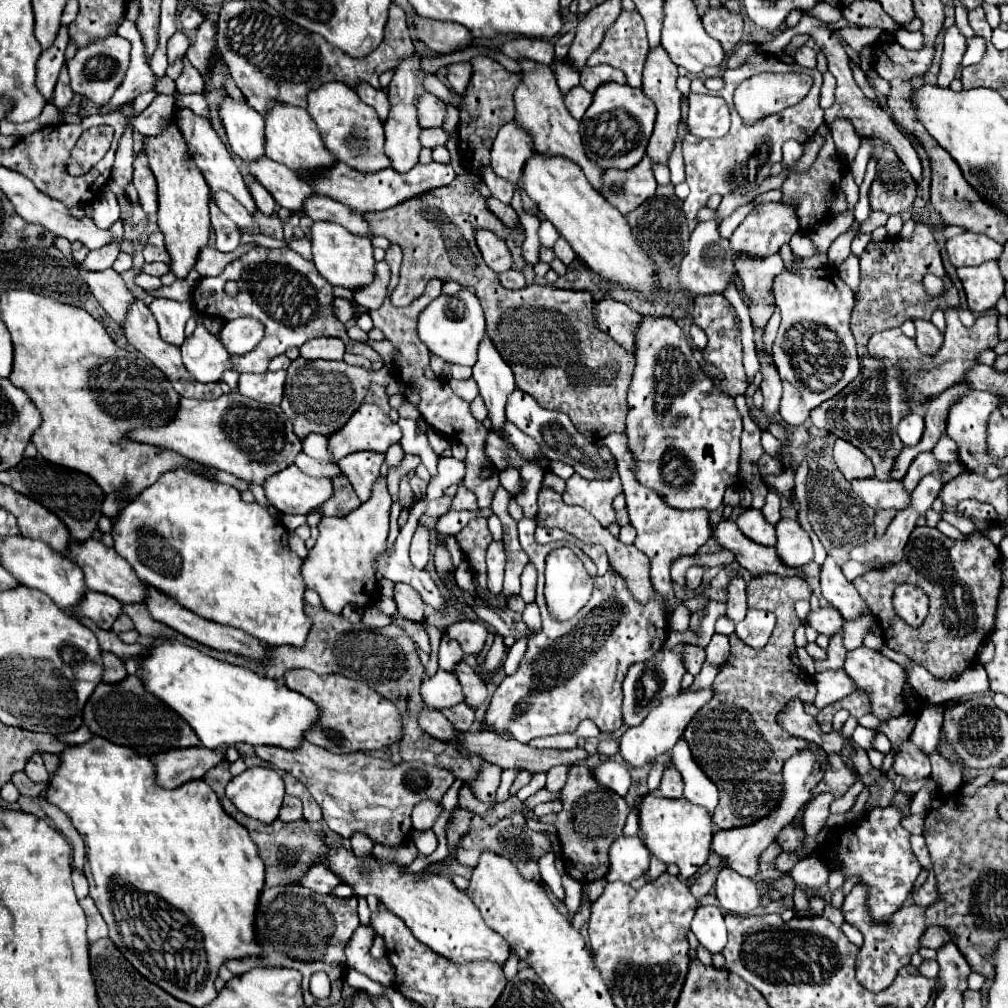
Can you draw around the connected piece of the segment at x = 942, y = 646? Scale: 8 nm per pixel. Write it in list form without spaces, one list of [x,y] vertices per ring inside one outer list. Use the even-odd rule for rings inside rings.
[[[915,527],[901,563],[885,567],[885,571],[867,571],[853,585],[877,617],[885,645],[905,653],[937,679],[947,681],[951,675],[975,665],[977,647],[993,631],[1001,589],[1001,553],[987,537],[977,533],[969,535],[967,541],[953,541],[935,527]],[[901,583],[913,583],[929,595],[929,615],[919,629],[895,617],[891,599],[895,587]]]

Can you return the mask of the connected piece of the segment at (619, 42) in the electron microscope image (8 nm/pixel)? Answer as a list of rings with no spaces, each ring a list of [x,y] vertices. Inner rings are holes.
[[[623,11],[607,29],[601,47],[587,59],[587,65],[611,65],[627,75],[629,87],[641,87],[641,71],[649,53],[643,17],[637,11]]]

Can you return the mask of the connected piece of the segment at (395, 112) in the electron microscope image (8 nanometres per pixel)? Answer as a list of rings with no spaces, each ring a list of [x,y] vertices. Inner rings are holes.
[[[411,55],[399,63],[399,67],[391,79],[391,85],[389,85],[391,113],[389,113],[389,119],[385,121],[385,155],[391,159],[391,167],[397,173],[405,173],[405,171],[413,169],[417,165],[417,159],[421,153],[421,143],[419,143],[421,127],[417,123],[415,101],[425,91],[423,79],[425,79],[425,73],[421,71],[421,59],[417,55]]]

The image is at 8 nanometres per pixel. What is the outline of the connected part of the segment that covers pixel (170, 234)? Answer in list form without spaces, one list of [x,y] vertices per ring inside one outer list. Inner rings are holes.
[[[169,121],[167,129],[157,137],[147,137],[143,141],[143,151],[149,159],[149,169],[153,171],[159,187],[159,219],[157,225],[165,237],[165,247],[171,255],[171,273],[177,279],[185,279],[193,269],[199,249],[207,245],[211,235],[209,225],[209,185],[205,177],[197,171],[193,157],[189,155],[187,143],[175,123]]]

